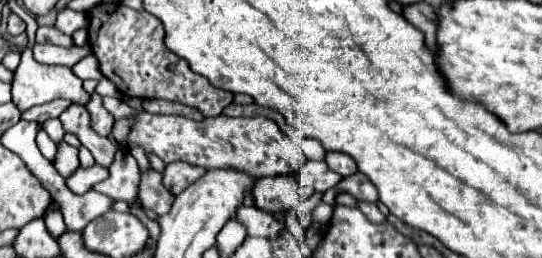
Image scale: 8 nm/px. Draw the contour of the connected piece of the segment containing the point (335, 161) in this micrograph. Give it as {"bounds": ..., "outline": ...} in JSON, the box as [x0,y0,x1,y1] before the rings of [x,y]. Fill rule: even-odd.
{"bounds":[326,151,358,177],"outline":[[[328,151],[326,153],[326,163],[332,171],[336,171],[342,177],[350,177],[358,171],[356,161],[352,161],[352,157],[348,157],[346,153],[340,153],[340,151]]]}

